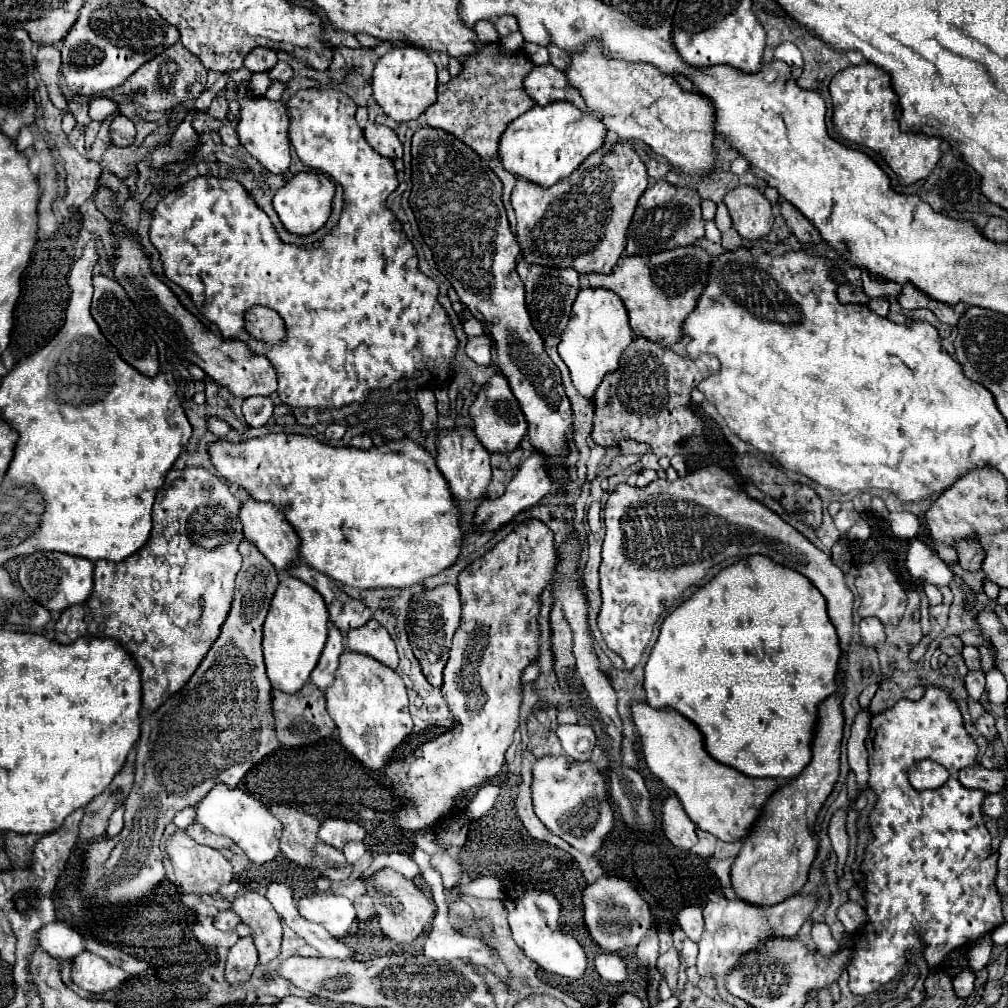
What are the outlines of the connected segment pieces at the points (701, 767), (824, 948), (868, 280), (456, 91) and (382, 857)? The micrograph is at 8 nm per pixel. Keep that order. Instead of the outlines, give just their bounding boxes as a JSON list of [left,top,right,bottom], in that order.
[[632,700,778,842],[810,922,840,956],[862,268,898,298],[426,44,534,158],[361,852,420,880]]

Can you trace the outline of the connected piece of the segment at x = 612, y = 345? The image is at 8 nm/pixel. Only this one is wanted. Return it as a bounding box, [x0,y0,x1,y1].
[558,288,634,400]

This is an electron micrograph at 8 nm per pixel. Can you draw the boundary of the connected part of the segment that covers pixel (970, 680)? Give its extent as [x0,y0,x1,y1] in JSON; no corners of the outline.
[964,671,985,700]

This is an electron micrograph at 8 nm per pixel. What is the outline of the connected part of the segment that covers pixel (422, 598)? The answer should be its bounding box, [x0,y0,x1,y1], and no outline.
[408,584,460,686]

